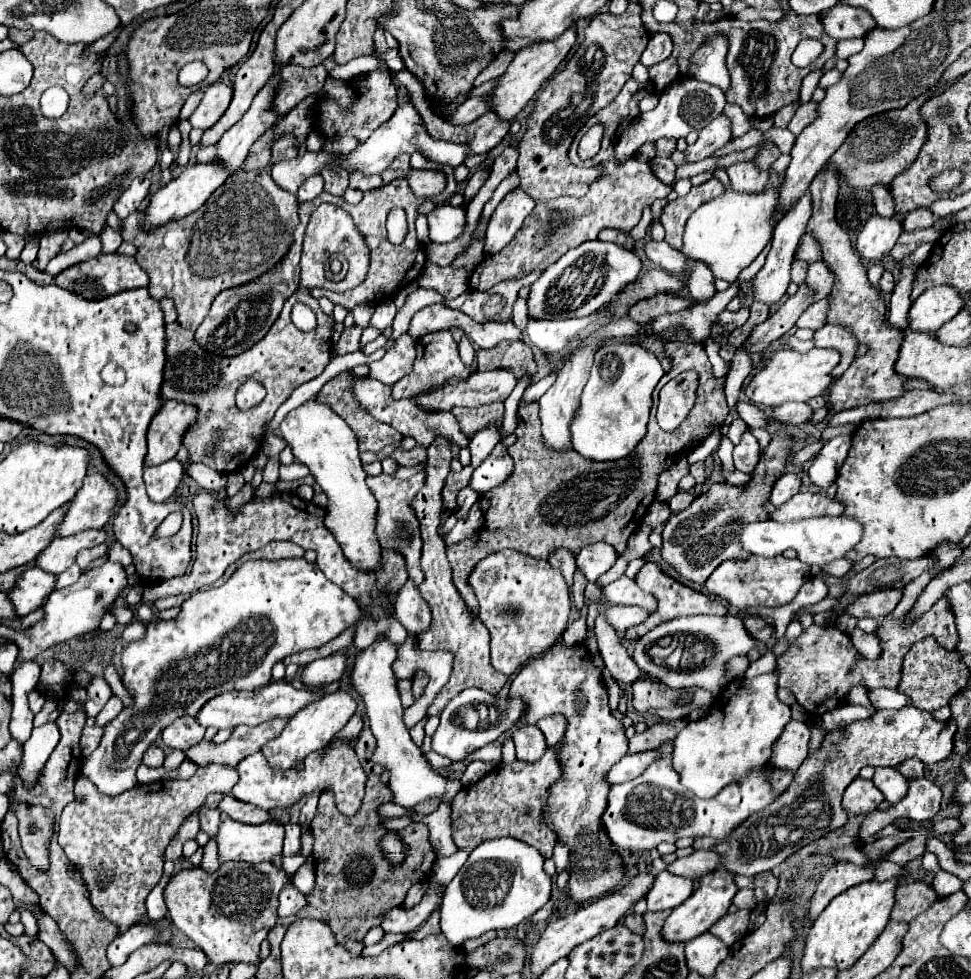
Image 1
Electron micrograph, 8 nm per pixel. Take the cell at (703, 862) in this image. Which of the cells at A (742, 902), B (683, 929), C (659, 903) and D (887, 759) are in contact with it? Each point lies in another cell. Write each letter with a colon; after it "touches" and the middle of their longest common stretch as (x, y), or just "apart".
A: apart
B: touches (709, 872)
C: touches (680, 875)
D: touches (714, 852)

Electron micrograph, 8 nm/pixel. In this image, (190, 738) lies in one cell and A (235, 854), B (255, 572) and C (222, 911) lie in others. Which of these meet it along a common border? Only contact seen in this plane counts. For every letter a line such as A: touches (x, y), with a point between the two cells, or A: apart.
A: apart
B: touches (178, 718)
C: apart

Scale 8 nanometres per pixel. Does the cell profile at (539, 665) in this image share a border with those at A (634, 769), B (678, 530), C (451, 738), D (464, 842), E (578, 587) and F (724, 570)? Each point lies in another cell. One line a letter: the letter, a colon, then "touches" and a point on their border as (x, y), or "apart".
A: touches (610, 769)
B: apart
C: touches (523, 703)
D: touches (547, 796)
E: apart
F: apart

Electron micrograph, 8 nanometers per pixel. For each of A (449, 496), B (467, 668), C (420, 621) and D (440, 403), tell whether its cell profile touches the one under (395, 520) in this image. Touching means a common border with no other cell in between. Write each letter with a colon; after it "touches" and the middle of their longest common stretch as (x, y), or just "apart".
A: apart
B: touches (419, 527)
C: touches (413, 581)
D: apart

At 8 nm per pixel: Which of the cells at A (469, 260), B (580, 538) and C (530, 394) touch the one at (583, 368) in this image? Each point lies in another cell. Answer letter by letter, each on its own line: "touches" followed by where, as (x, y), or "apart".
A: apart
B: touches (541, 433)
C: touches (550, 385)

